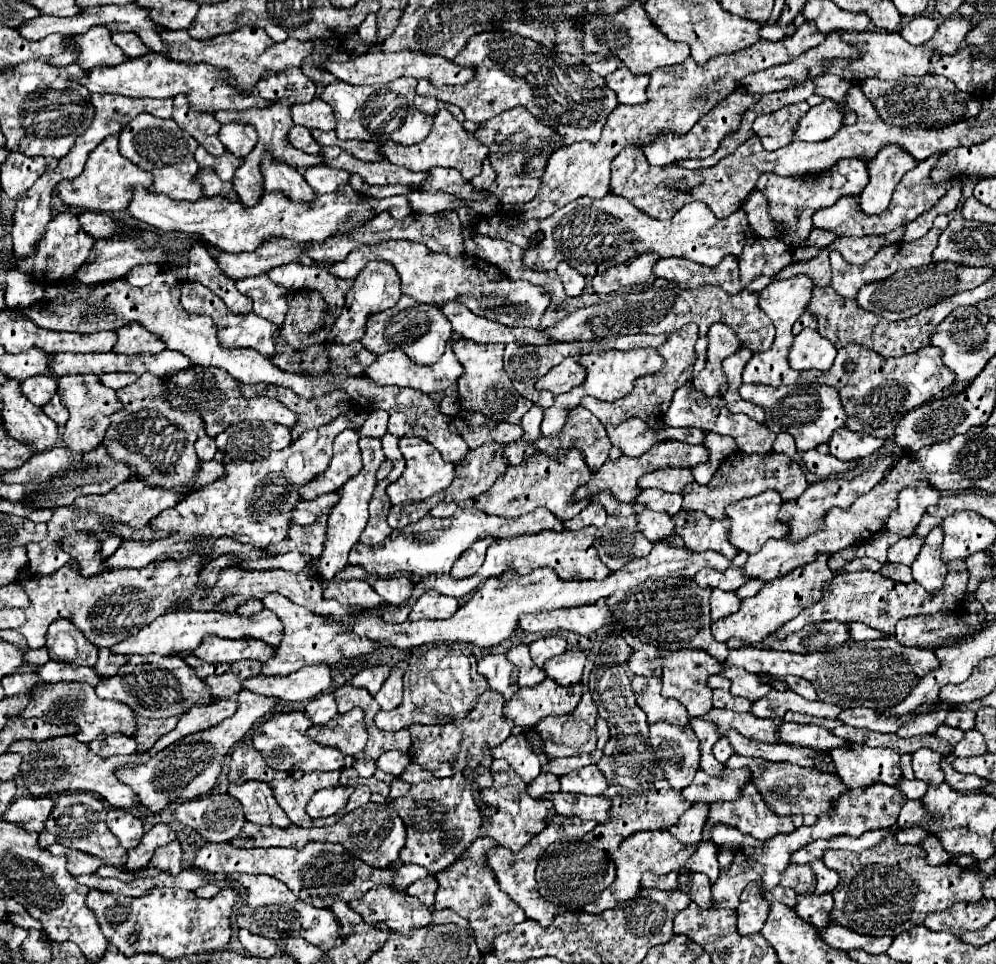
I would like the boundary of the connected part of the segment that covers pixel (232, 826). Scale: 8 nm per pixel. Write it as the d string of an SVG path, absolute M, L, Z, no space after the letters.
M209 795L175 807L173 813L181 823L193 827L202 839L227 843L245 823L241 803L231 795Z

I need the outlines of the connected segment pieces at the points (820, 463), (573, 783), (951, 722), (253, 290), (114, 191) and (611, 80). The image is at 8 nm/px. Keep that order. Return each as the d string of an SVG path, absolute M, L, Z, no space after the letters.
M807 451L803 455L803 463L811 473L815 473L821 479L843 473L843 471L851 471L859 465L859 461L837 461L833 459L833 455L821 455L819 451Z
M595 765L577 769L569 775L561 777L561 791L563 793L583 793L583 795L601 795L607 789L607 781L597 771Z
M951 711L947 717L947 725L961 729L961 731L969 731L975 727L975 713L973 711Z
M263 275L259 277L249 277L249 279L239 279L235 281L237 289L253 299L253 313L257 313L259 317L265 317L269 321L273 321L277 325L277 329L281 329L283 319L287 315L287 289L285 287L277 287L271 279L267 279L263 283Z
M119 133L117 135L109 135L105 137L91 153L89 159L85 163L85 171L71 181L59 183L57 191L59 197L65 205L75 207L75 209L91 209L97 213L115 213L115 211L123 211L129 205L131 199L131 191L127 189L129 185L143 185L143 187L151 187L153 177L139 169L135 163L127 161L121 153L119 153Z
M623 63L605 77L607 87L615 91L619 103L623 105L639 105L647 101L647 85L649 75L635 75Z

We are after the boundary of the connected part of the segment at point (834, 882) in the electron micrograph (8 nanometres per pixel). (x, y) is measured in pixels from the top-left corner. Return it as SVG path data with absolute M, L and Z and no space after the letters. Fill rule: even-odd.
M813 861L811 863L815 875L817 875L817 887L815 887L815 895L823 895L823 893L831 893L837 885L839 885L839 873L825 867L823 861Z

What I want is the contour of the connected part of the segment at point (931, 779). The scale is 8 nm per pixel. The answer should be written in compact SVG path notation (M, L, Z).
M917 751L913 755L913 771L917 779L923 779L929 783L929 787L937 787L943 781L943 771L939 767L941 755L933 755L933 751Z

